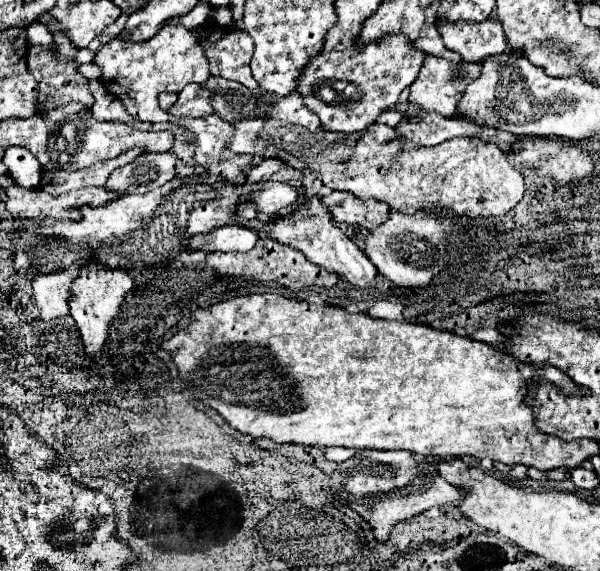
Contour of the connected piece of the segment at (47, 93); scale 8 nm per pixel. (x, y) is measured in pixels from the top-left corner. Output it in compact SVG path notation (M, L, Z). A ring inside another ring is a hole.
M40 48L28 50L28 70L38 80L36 112L46 114L62 104L92 104L88 80L76 72L76 62L56 62Z

